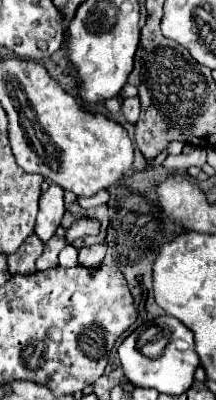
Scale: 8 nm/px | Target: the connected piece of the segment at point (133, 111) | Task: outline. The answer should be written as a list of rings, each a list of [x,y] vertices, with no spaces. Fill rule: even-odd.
[[[133,97],[133,99],[125,99],[123,105],[121,105],[121,111],[123,111],[123,115],[125,115],[125,119],[127,119],[129,123],[137,123],[137,119],[139,119],[139,111],[141,111],[141,107],[139,107],[139,99],[137,99],[137,97]]]

